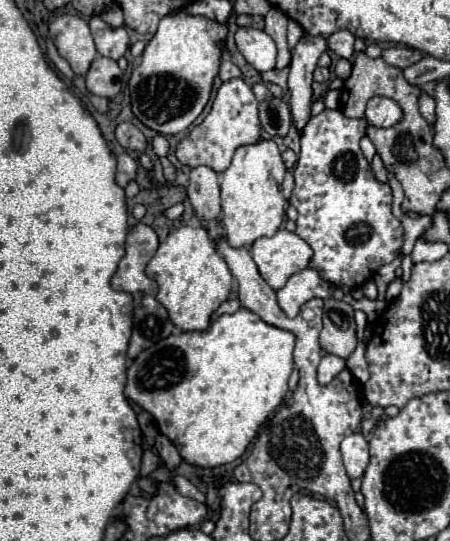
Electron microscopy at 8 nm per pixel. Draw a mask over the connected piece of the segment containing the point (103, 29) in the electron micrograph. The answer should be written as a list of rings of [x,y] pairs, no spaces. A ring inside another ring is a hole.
[[[94,16],[90,20],[90,30],[96,42],[96,50],[100,56],[118,60],[120,56],[124,56],[124,52],[130,46],[130,38],[128,38],[128,30],[124,26],[114,28],[108,26],[104,20],[100,20],[98,16]]]

